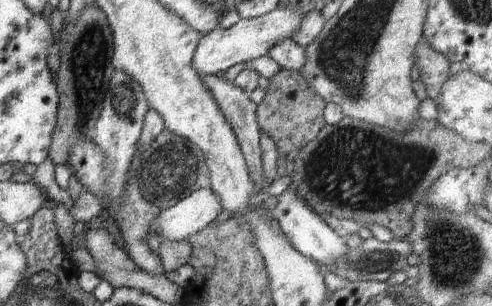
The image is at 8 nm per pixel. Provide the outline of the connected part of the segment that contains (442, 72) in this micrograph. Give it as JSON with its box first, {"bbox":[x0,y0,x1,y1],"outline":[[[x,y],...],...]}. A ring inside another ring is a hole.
{"bbox":[415,37,450,99],"outline":[[[423,37],[420,45],[415,49],[415,65],[420,71],[419,79],[426,85],[427,97],[434,99],[439,95],[443,83],[450,77],[450,62],[440,52],[433,50],[432,47],[425,42]]]}

